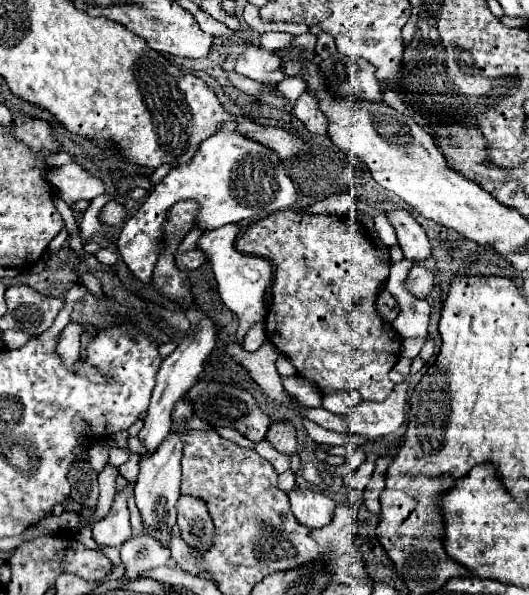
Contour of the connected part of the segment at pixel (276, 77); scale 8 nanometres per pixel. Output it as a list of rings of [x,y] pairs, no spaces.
[[[248,45],[238,57],[234,71],[258,83],[280,83],[286,77],[284,71],[280,71],[278,51],[270,51],[260,45]]]

